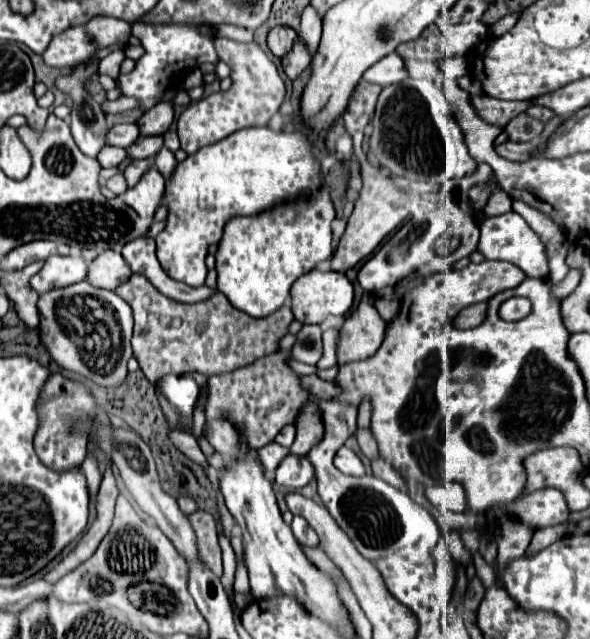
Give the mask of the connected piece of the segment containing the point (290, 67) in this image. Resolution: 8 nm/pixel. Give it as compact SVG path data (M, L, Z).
M296 38L292 50L282 58L282 70L286 72L286 76L290 80L294 80L294 78L298 78L298 74L302 70L306 70L310 66L310 62L312 62L312 58L310 58L306 44L300 38Z

